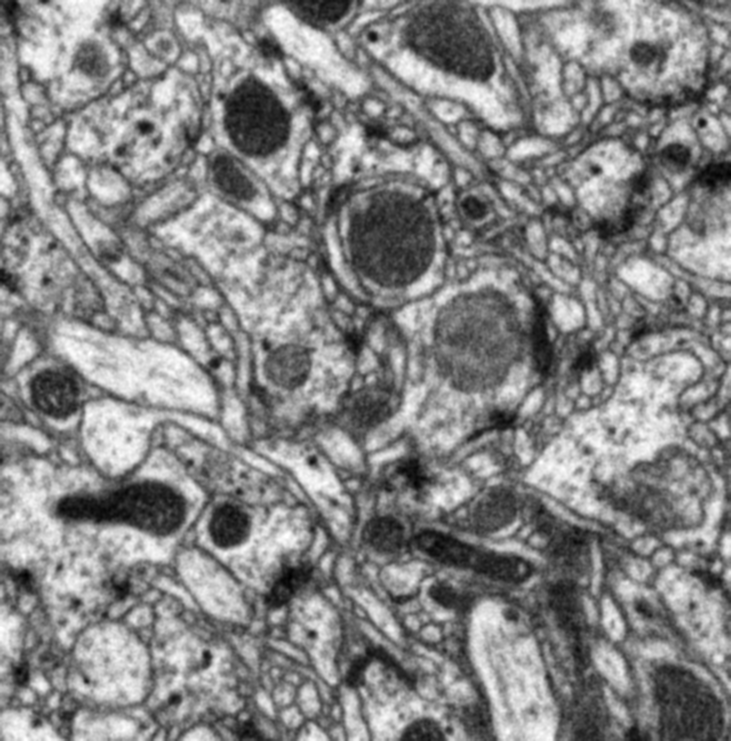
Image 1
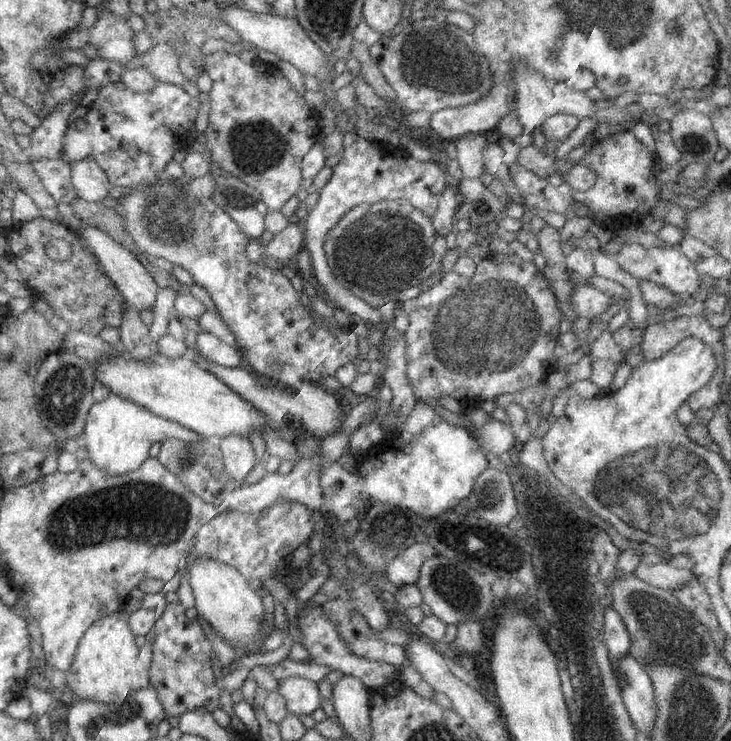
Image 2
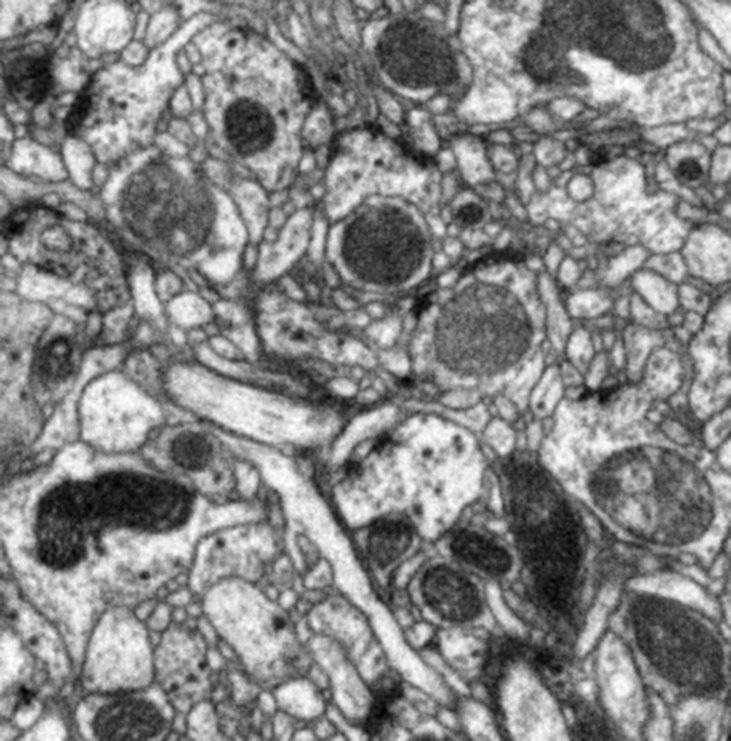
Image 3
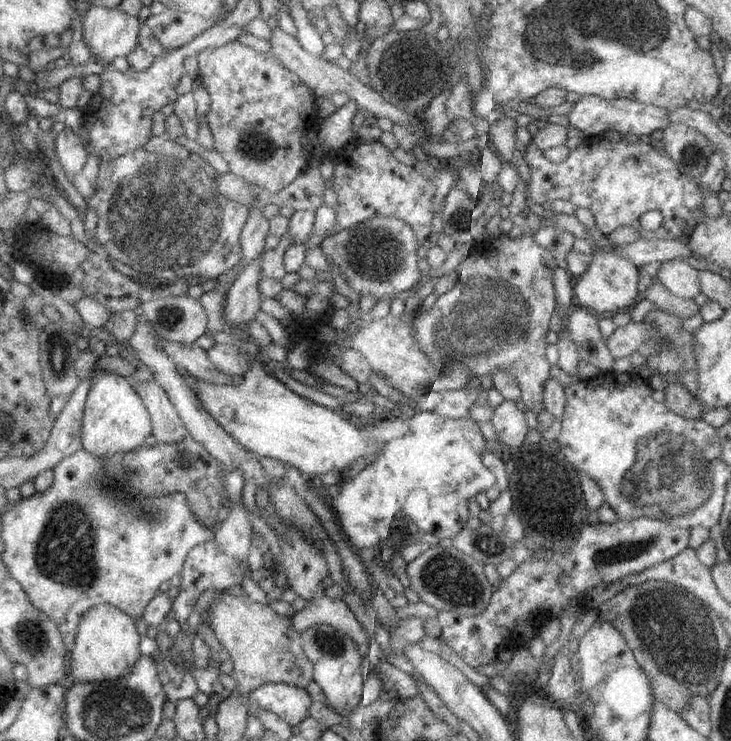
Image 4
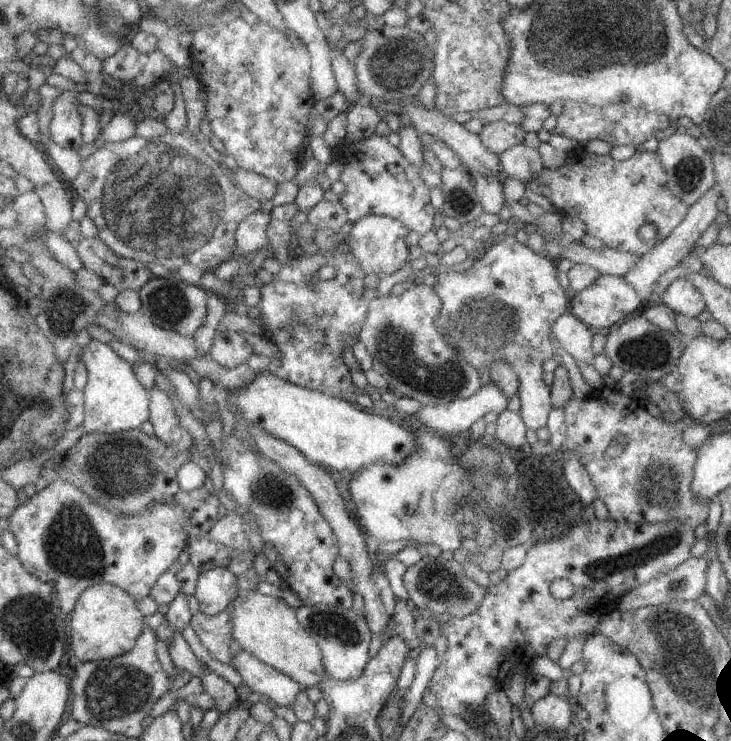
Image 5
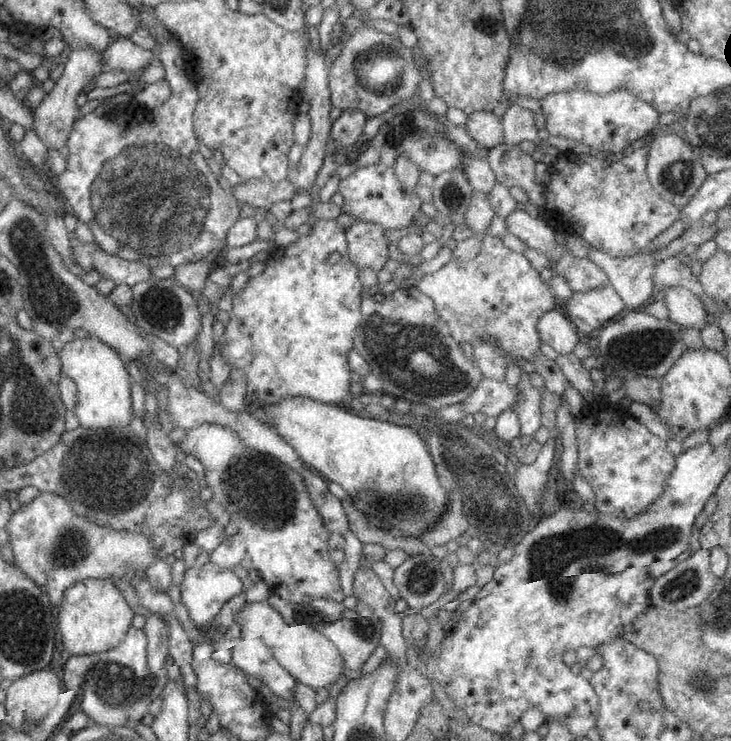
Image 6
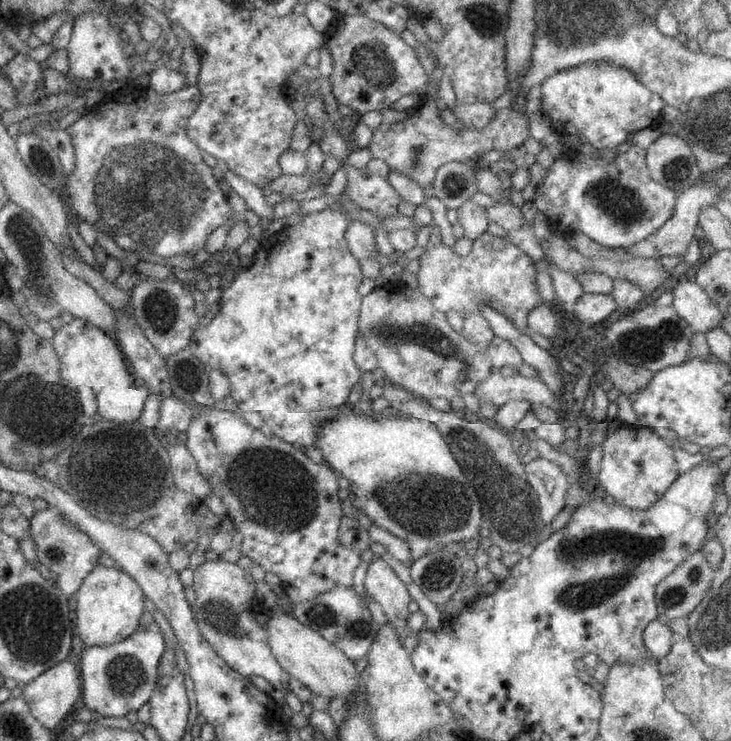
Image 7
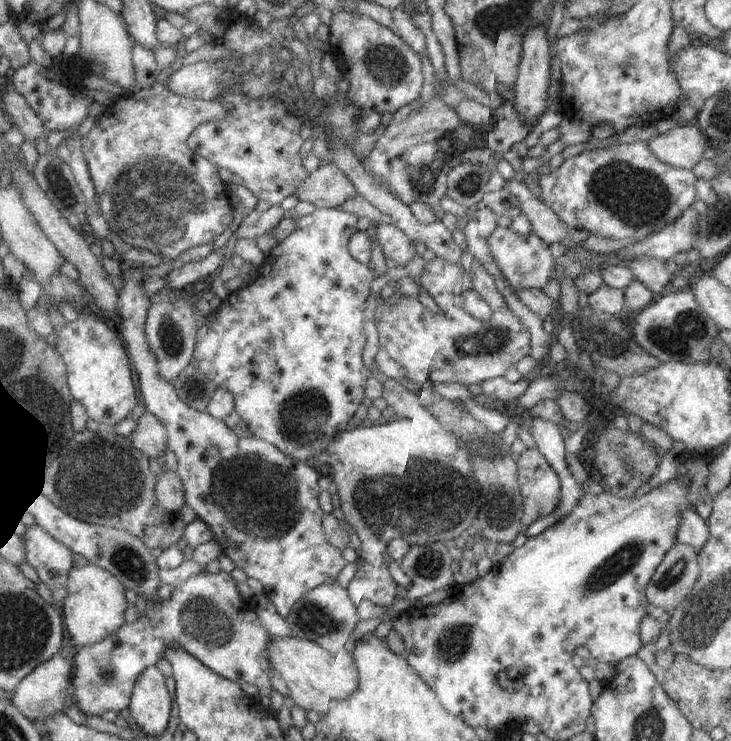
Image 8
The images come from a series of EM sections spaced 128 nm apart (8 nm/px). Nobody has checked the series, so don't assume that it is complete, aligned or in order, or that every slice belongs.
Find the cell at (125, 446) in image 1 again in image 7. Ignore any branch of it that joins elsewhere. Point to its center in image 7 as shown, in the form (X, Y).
(92, 361)

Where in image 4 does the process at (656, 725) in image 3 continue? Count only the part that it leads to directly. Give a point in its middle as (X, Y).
(669, 734)

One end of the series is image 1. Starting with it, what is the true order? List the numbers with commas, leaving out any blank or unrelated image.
1, 2, 3, 4, 5, 6, 7, 8

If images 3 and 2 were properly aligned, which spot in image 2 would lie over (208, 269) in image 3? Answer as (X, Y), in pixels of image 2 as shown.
(204, 272)

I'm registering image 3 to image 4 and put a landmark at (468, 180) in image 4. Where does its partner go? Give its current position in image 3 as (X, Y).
(470, 173)

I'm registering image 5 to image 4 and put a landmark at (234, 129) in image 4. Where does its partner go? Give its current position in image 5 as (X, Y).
(236, 118)

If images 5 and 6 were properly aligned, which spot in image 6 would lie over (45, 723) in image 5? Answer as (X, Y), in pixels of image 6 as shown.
(53, 721)

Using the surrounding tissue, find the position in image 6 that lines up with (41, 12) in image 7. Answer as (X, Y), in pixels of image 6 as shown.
(43, 15)

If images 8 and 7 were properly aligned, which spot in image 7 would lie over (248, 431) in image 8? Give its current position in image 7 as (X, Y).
(260, 424)

